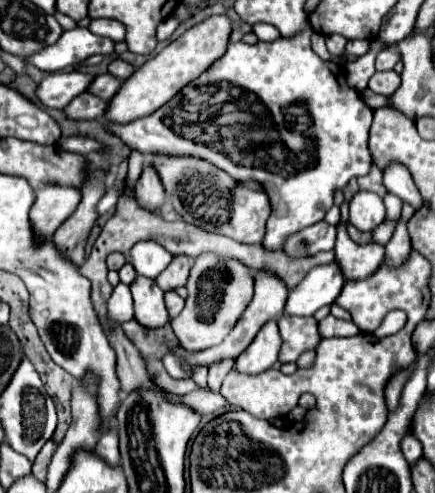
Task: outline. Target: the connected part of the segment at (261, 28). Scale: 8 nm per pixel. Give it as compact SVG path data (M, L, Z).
M258 23L254 27L254 33L258 35L260 41L274 41L274 39L280 37L280 31L274 25L268 25L268 23Z

